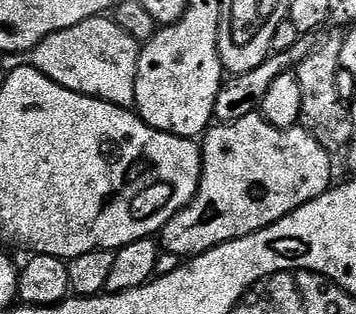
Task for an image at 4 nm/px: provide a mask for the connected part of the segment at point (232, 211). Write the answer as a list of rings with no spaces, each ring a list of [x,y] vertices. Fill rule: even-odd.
[[[260,112],[251,115],[243,115],[243,119],[235,119],[235,123],[227,123],[222,121],[214,124],[212,128],[204,134],[201,146],[201,182],[197,188],[197,194],[190,199],[189,203],[182,207],[171,220],[161,228],[159,234],[159,244],[162,250],[171,252],[172,255],[179,255],[183,259],[192,259],[203,255],[207,251],[211,251],[215,247],[219,247],[223,243],[231,243],[235,239],[243,239],[252,233],[258,233],[260,229],[271,227],[275,223],[279,223],[279,219],[289,217],[299,207],[303,207],[307,203],[311,203],[311,199],[315,199],[319,195],[326,193],[334,184],[333,181],[333,161],[334,158],[325,148],[315,139],[315,135],[311,135],[307,130],[294,127],[292,129],[280,129],[271,123],[267,123],[267,119],[262,117]]]

